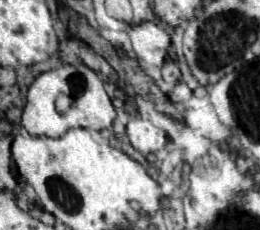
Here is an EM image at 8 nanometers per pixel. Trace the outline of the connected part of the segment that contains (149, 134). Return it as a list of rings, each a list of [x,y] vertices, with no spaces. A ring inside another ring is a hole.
[[[132,118],[126,124],[126,134],[130,138],[130,144],[142,154],[158,152],[166,144],[166,132],[144,118]]]

